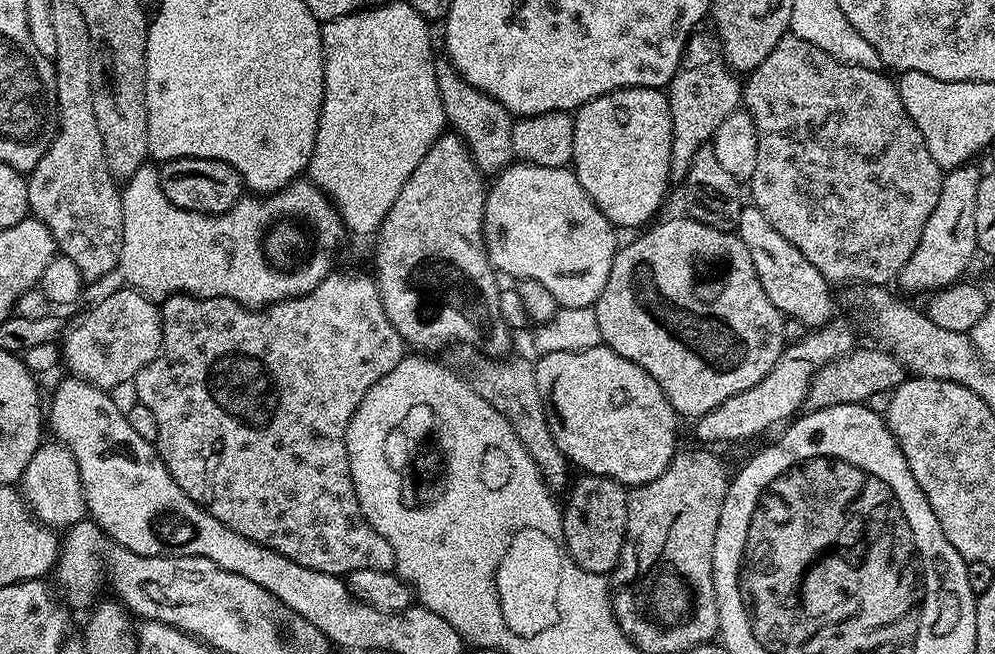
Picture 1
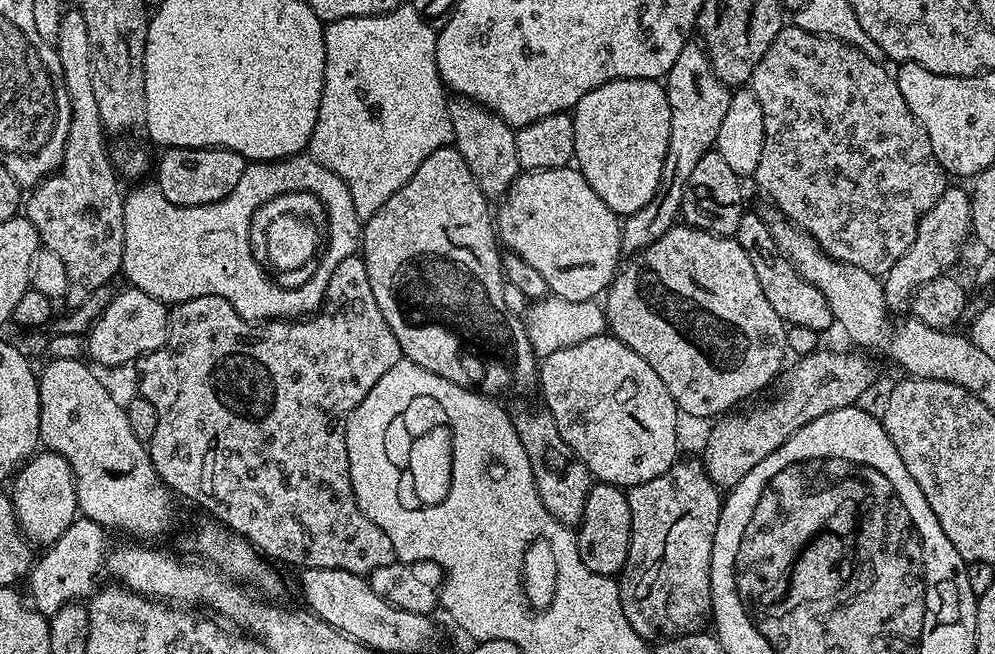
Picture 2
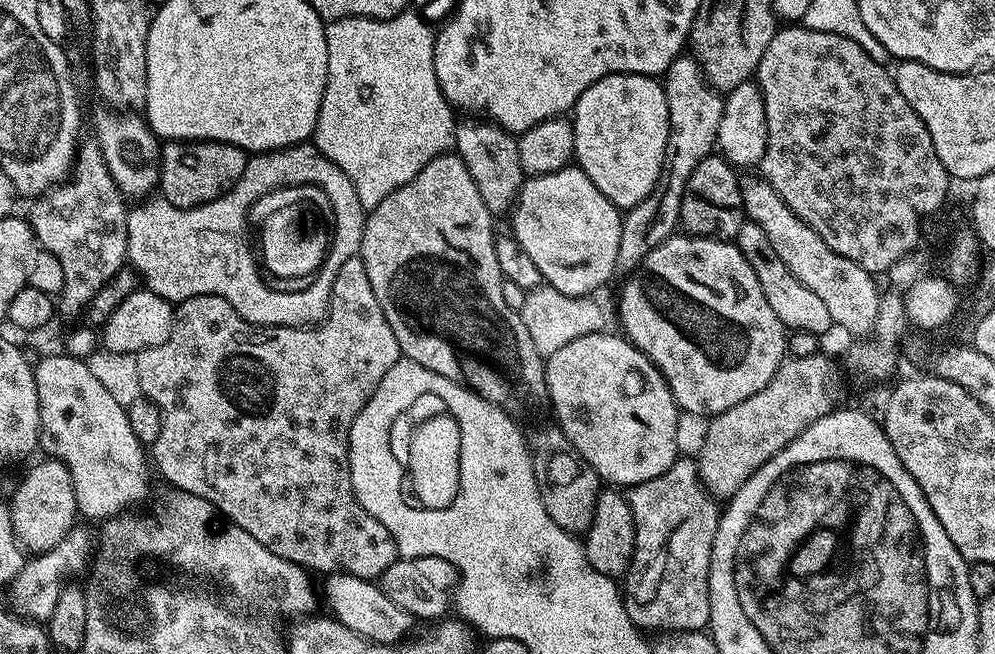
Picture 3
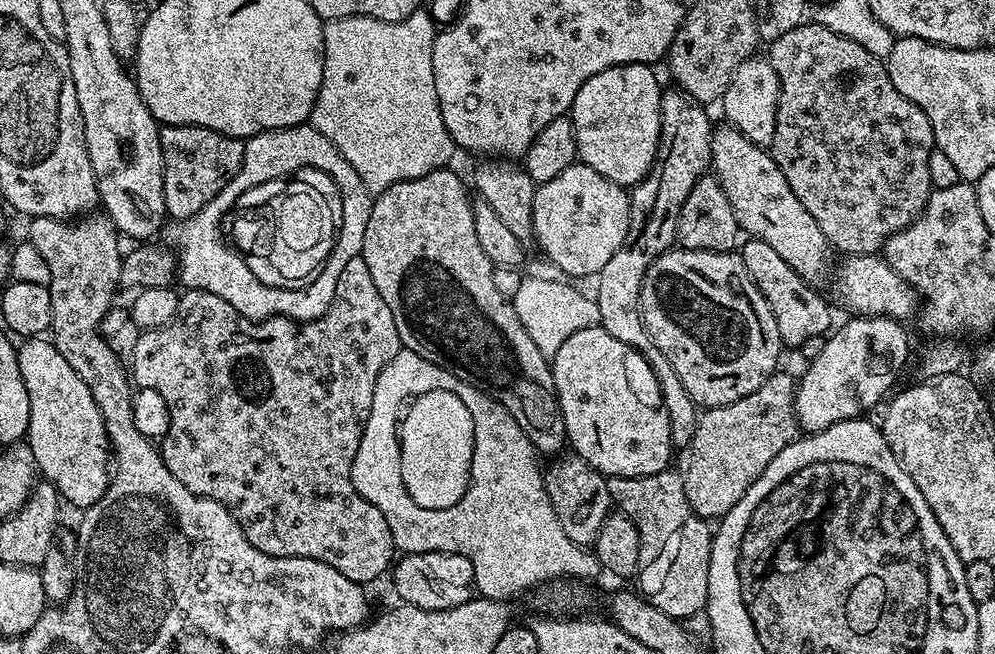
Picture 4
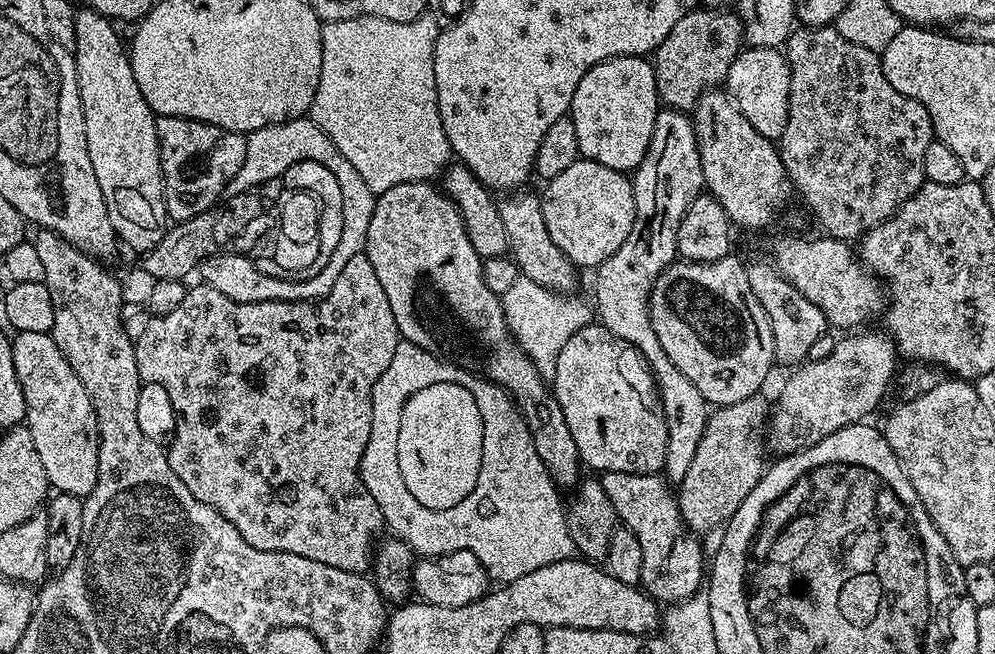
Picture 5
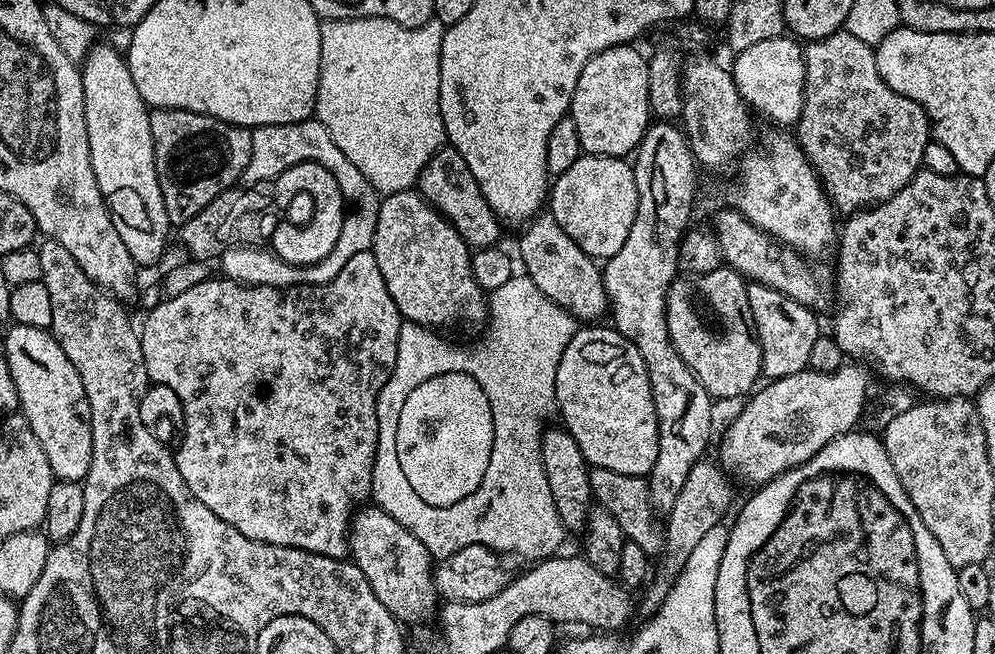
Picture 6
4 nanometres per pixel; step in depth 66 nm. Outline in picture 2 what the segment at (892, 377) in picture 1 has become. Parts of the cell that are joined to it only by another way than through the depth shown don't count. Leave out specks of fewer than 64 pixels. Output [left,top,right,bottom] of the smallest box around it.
[702,350,876,490]

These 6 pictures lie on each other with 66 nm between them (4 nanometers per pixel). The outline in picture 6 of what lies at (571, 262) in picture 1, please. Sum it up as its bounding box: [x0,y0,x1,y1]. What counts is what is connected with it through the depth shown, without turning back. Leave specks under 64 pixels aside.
[550,154,638,258]

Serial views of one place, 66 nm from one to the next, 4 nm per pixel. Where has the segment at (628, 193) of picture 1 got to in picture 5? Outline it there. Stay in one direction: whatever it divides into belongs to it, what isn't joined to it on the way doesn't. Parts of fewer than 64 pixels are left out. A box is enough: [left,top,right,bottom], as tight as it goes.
[570,56,660,174]

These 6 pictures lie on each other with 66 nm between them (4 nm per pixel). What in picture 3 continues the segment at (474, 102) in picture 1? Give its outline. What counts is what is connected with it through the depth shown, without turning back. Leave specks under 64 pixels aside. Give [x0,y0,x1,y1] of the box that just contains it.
[455,122,526,216]

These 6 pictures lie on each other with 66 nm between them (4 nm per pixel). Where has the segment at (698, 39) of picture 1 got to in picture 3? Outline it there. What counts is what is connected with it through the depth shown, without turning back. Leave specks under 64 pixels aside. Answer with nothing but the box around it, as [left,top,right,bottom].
[616,55,724,270]

